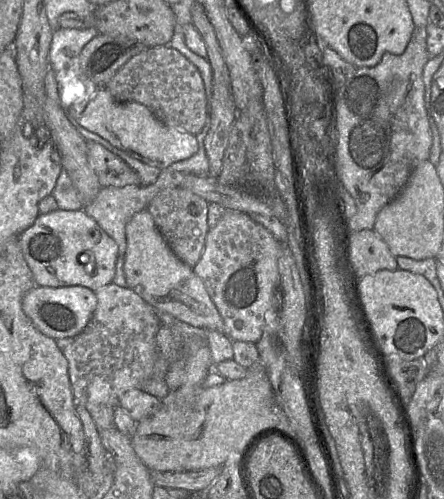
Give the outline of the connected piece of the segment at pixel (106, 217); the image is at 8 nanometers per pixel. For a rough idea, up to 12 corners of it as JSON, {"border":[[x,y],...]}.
{"border":[[165,169],[149,186],[103,187],[83,210],[127,249],[126,225],[187,174]]}

